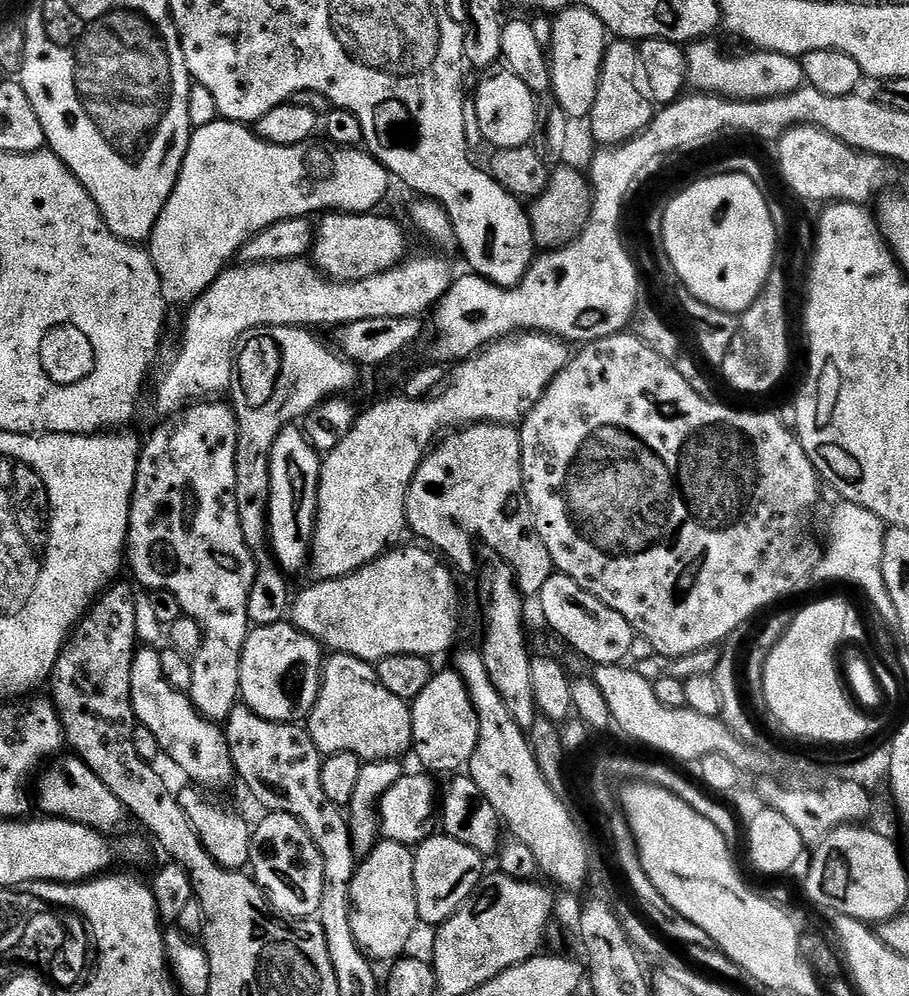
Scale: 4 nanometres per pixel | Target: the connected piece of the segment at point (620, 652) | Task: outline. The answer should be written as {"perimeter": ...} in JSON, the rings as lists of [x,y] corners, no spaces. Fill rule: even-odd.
{"perimeter":[[[554,574],[546,578],[538,597],[540,612],[544,620],[577,652],[588,660],[593,660],[593,665],[618,664],[627,661],[628,651],[632,648],[634,633],[630,622],[618,614],[618,610],[610,610],[606,602],[594,598],[578,582],[568,576]]]}

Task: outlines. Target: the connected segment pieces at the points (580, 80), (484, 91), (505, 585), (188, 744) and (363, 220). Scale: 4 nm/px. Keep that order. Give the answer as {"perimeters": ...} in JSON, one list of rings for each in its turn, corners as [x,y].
{"perimeters":[[[[566,8],[555,17],[552,26],[552,47],[550,67],[552,69],[552,91],[556,96],[555,107],[568,117],[569,121],[587,121],[592,115],[594,98],[600,85],[600,71],[606,47],[604,24],[585,8]]],[[[507,66],[501,67],[501,72],[497,70],[489,71],[480,80],[480,85],[476,88],[476,97],[474,103],[476,105],[476,117],[478,118],[478,126],[480,127],[480,136],[488,139],[492,143],[493,149],[510,148],[510,147],[526,147],[533,143],[532,135],[538,132],[538,124],[536,128],[536,104],[538,97],[532,93],[530,86],[526,86],[526,82],[522,82],[522,78],[518,78],[518,74],[514,74]]],[[[503,562],[488,564],[479,569],[480,581],[476,584],[476,596],[480,599],[480,612],[484,615],[484,648],[482,655],[486,662],[486,674],[490,674],[490,682],[502,694],[502,702],[506,702],[506,710],[510,710],[510,718],[518,722],[518,726],[529,730],[538,717],[534,698],[531,664],[533,653],[528,653],[524,645],[524,604],[525,597],[520,595],[516,585],[516,576],[511,568]]],[[[144,646],[137,651],[134,666],[130,670],[130,694],[139,727],[150,730],[150,734],[158,738],[161,753],[165,757],[169,756],[192,779],[189,781],[193,785],[205,790],[217,790],[234,780],[223,727],[197,712],[185,693],[174,690],[174,686],[166,682],[162,674],[162,658],[155,647]]],[[[351,212],[325,215],[314,232],[311,263],[325,277],[341,282],[365,280],[396,267],[406,256],[404,232],[390,217],[380,215]]]]}

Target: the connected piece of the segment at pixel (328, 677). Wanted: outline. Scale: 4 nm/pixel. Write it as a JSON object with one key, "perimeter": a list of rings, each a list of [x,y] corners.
{"perimeter":[[[332,652],[325,659],[322,669],[322,679],[320,681],[320,693],[312,707],[312,713],[306,717],[306,727],[310,738],[314,742],[314,746],[318,746],[318,750],[324,756],[333,756],[334,754],[342,754],[343,752],[352,752],[362,762],[370,760],[400,760],[403,757],[403,752],[406,753],[412,747],[412,710],[409,701],[398,698],[394,694],[390,694],[390,690],[386,690],[386,686],[382,686],[379,680],[376,679],[375,667],[367,660],[359,660],[345,652]]]}

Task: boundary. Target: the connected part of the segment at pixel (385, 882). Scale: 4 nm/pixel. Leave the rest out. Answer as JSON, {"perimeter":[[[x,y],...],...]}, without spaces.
{"perimeter":[[[381,839],[375,850],[357,863],[350,886],[350,898],[350,922],[354,938],[365,956],[376,962],[392,962],[403,957],[409,951],[408,943],[420,924],[418,902],[414,894],[413,849],[406,844]]]}

